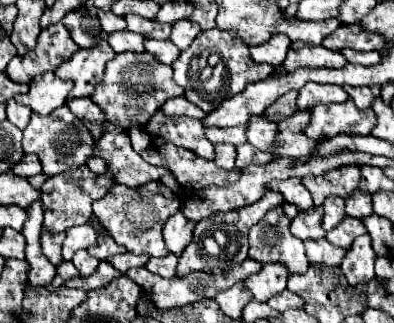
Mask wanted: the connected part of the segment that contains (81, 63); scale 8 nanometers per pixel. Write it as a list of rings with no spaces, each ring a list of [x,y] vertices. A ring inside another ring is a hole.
[[[105,37],[97,41],[97,45],[89,49],[79,49],[65,65],[61,65],[55,73],[59,77],[71,79],[75,83],[73,93],[69,97],[89,97],[93,93],[97,81],[101,81],[107,61],[115,57],[115,51],[107,43]]]

